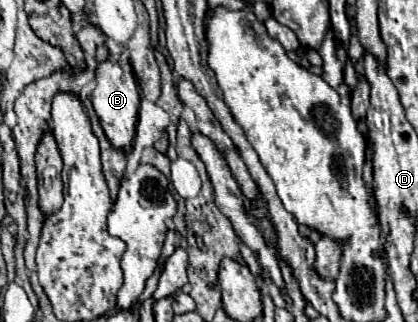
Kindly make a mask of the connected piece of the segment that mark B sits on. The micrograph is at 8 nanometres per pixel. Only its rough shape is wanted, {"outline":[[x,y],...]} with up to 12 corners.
{"outline":[[99,63],[93,109],[113,147],[133,149],[139,85]]}

